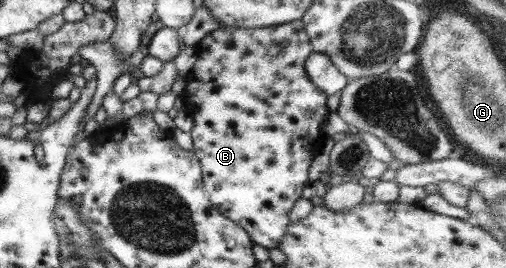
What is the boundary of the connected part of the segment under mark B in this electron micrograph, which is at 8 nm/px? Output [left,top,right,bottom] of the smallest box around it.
[181,20,329,249]

